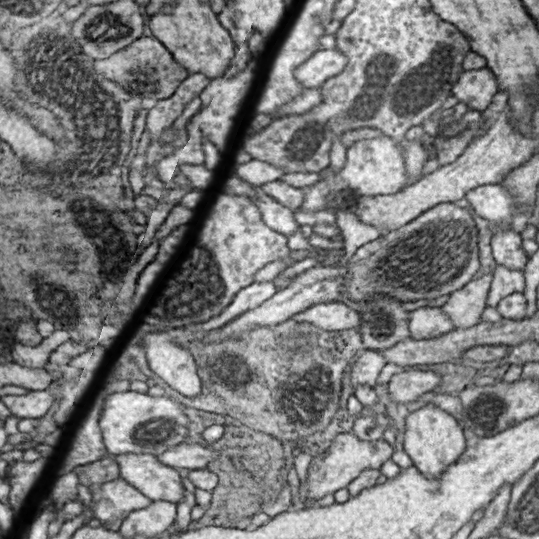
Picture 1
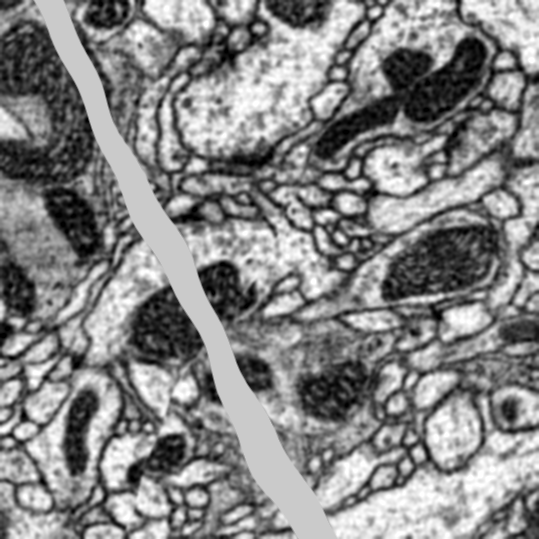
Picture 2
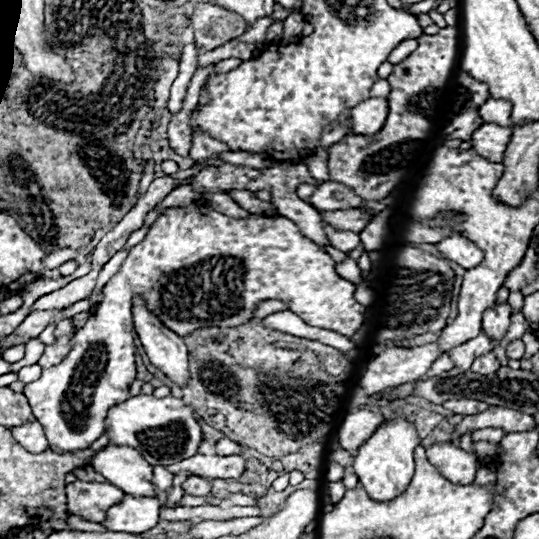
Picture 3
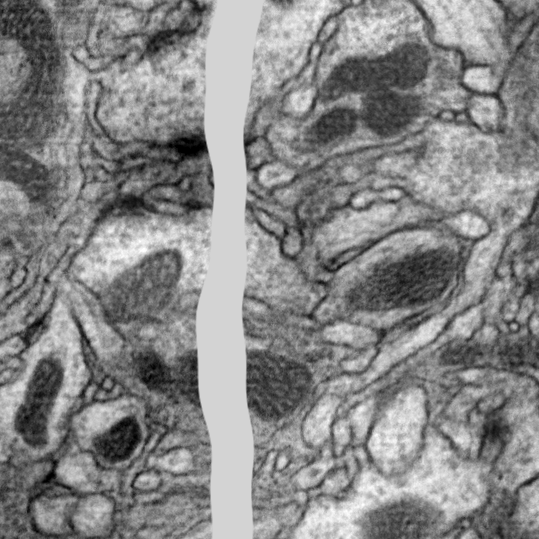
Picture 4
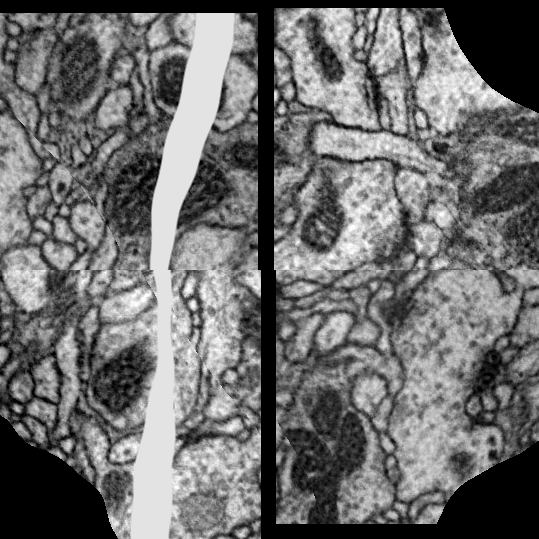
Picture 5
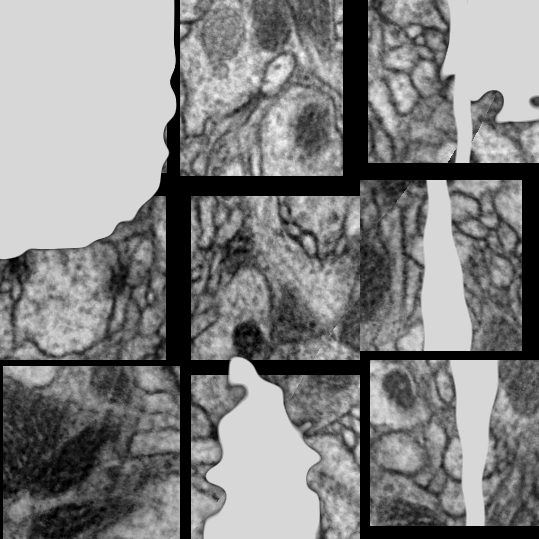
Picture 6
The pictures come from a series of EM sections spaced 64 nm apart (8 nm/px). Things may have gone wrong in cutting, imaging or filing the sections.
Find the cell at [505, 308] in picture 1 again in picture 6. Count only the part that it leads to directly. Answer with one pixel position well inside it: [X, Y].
[426, 76]

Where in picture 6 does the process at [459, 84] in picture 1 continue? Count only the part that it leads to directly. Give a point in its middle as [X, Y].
[188, 4]

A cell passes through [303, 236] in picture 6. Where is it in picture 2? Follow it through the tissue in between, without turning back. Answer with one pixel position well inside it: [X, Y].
[225, 273]

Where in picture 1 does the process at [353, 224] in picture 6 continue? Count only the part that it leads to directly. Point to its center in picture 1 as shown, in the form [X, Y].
[327, 316]

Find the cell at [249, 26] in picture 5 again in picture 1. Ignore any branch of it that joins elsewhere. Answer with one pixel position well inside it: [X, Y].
[159, 484]

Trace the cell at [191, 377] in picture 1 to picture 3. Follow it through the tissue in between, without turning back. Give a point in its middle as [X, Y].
[168, 352]

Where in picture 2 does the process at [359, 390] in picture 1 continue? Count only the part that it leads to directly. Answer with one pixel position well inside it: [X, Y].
[397, 405]

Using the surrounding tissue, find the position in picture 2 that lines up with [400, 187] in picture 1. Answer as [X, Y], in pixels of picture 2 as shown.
[416, 190]

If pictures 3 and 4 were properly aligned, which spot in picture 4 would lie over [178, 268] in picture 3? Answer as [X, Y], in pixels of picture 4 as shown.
[120, 271]

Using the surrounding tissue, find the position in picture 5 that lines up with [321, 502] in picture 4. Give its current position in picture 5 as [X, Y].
[32, 172]

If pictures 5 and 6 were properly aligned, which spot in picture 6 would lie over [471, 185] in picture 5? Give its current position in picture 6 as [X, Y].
[124, 440]

